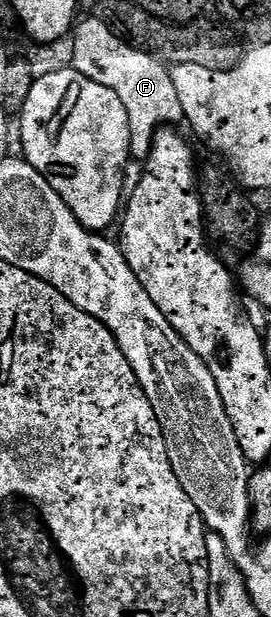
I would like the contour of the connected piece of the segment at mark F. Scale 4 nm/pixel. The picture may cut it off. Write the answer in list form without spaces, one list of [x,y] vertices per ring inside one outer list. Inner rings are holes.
[[[91,16],[80,21],[83,30],[77,25],[73,30],[73,38],[79,41],[79,51],[75,54],[73,66],[83,66],[88,74],[99,78],[97,84],[107,82],[105,88],[115,86],[121,104],[125,104],[125,112],[129,112],[129,132],[139,130],[139,134],[147,134],[147,142],[154,144],[155,135],[164,128],[174,127],[174,122],[184,121],[181,100],[177,96],[177,88],[173,88],[170,69],[140,50],[134,50],[128,42],[116,36],[98,17]],[[139,122],[147,122],[147,126],[139,126]]]

